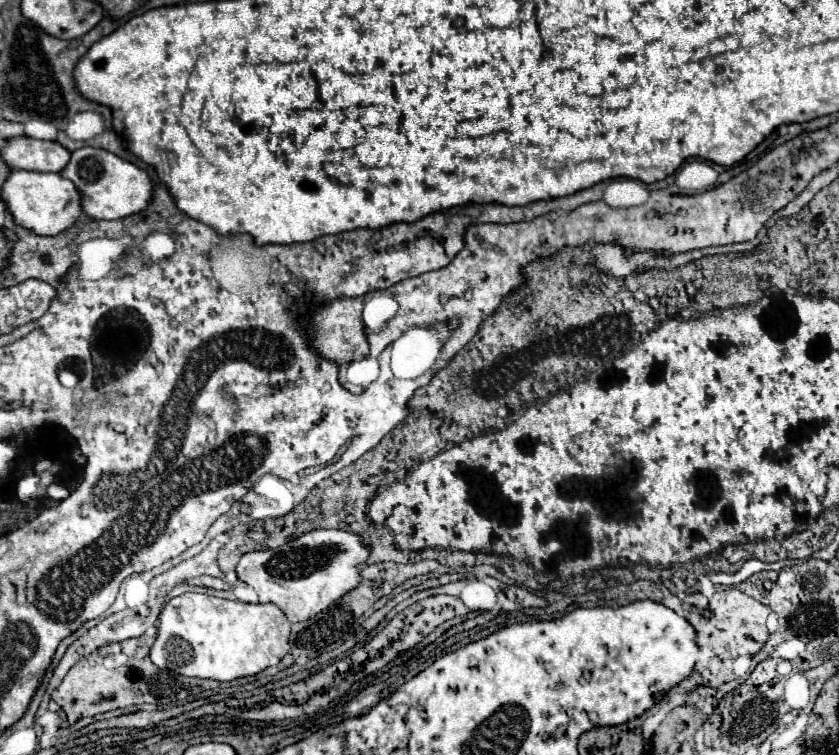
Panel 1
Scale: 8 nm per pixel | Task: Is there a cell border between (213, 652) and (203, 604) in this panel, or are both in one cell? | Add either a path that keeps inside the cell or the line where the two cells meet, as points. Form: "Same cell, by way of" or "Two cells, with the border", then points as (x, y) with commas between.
Same cell, by way of (213, 628)

